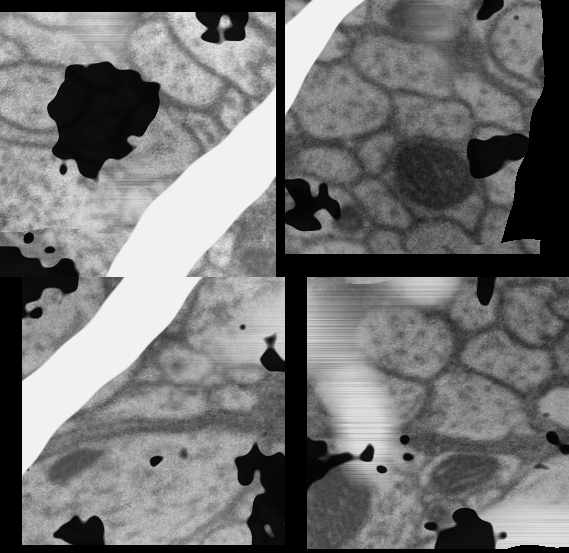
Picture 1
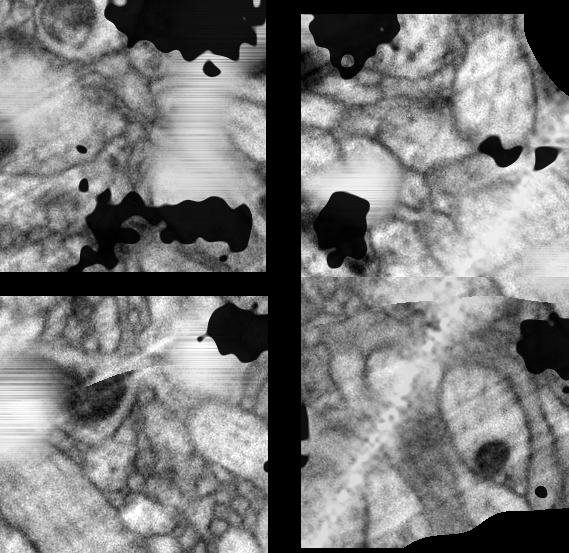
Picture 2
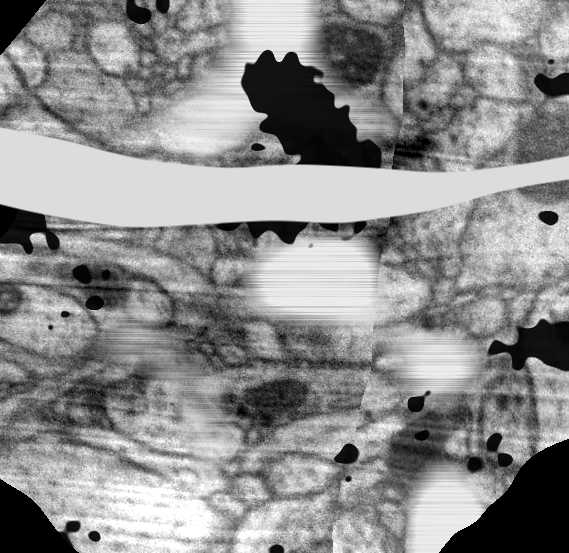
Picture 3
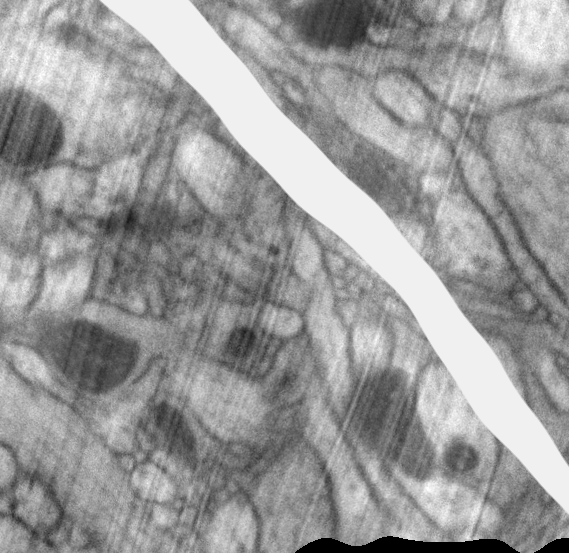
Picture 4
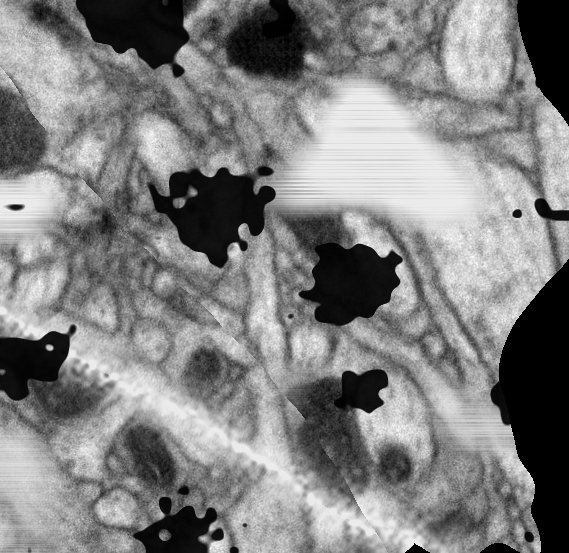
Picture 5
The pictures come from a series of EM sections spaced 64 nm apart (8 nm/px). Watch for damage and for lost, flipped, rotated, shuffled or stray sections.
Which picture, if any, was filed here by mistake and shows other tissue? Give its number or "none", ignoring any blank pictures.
1

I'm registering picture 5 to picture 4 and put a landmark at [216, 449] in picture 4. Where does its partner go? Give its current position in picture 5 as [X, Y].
[195, 474]

